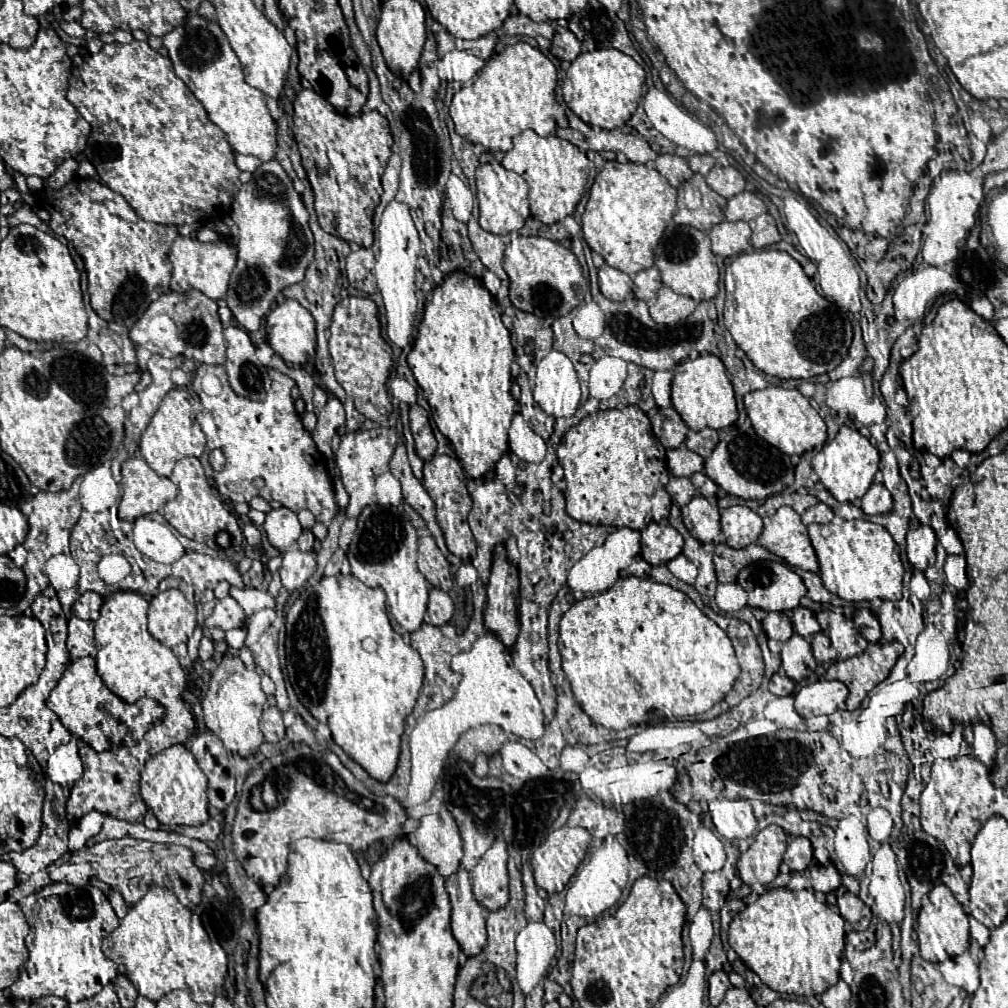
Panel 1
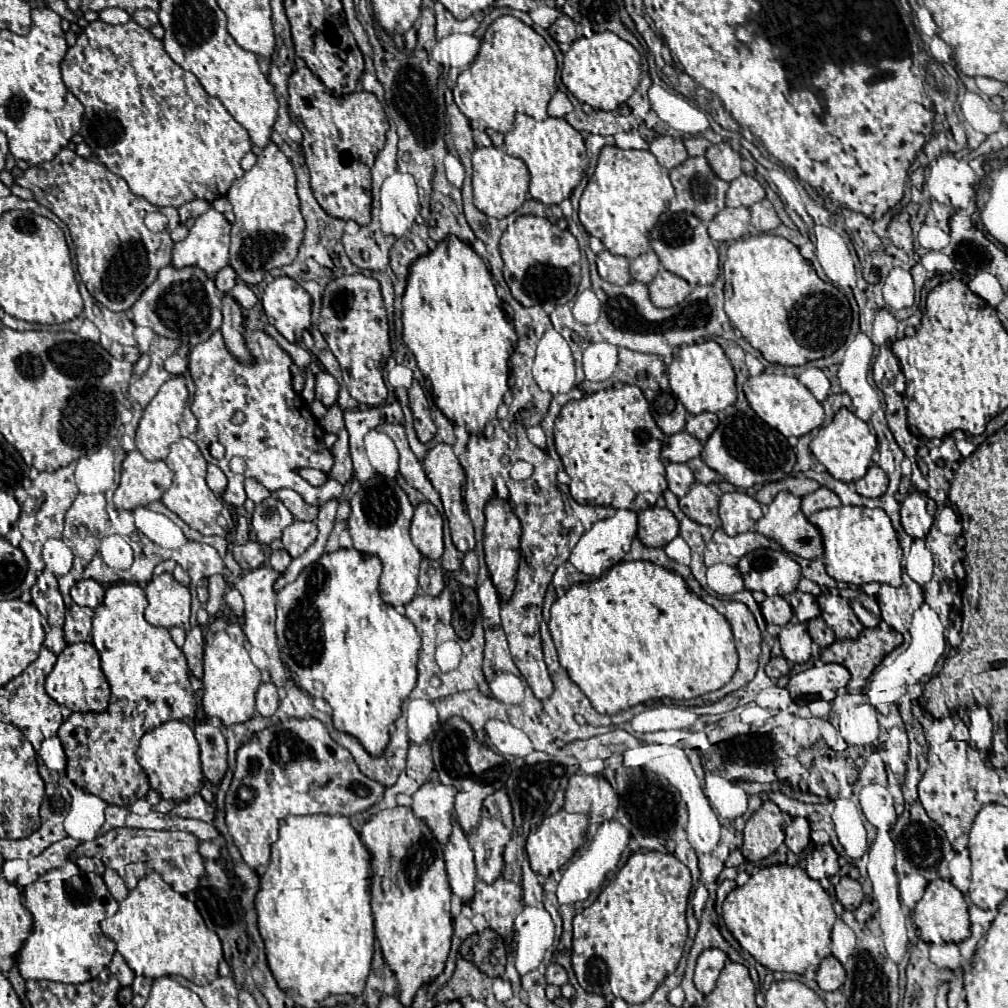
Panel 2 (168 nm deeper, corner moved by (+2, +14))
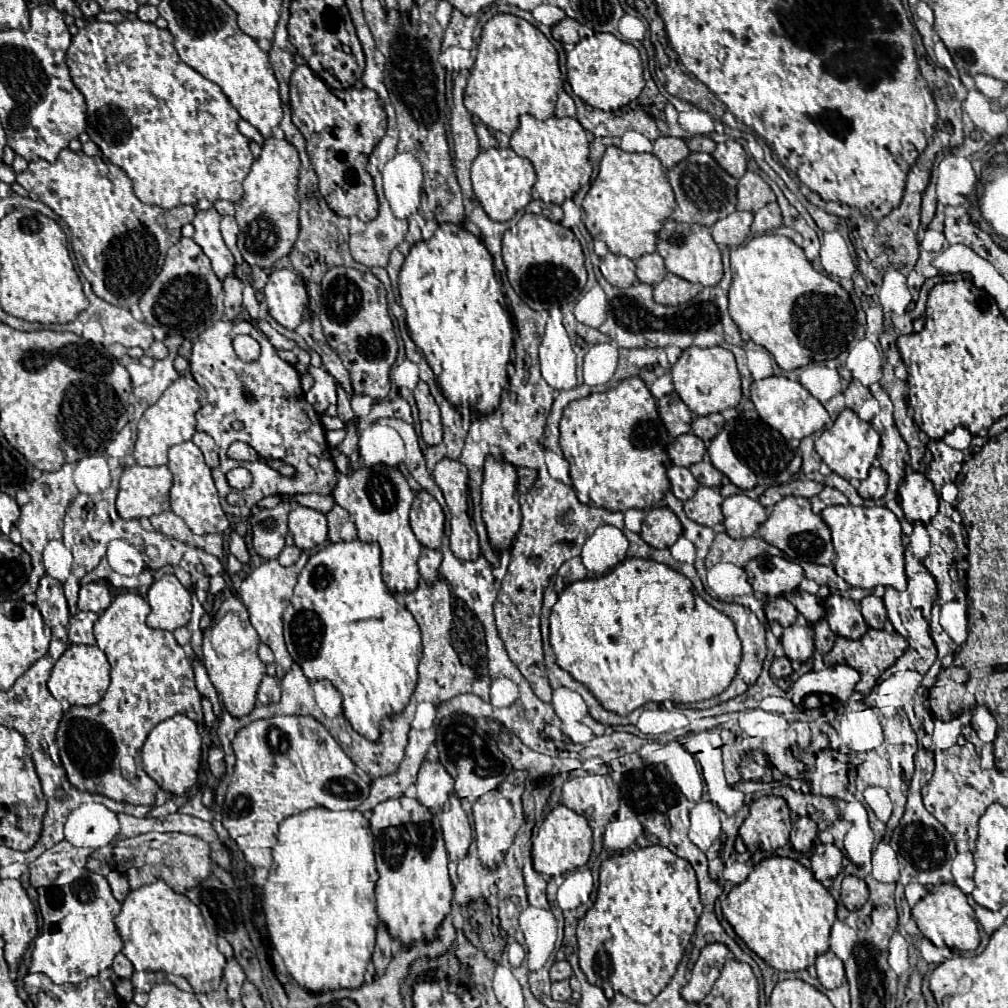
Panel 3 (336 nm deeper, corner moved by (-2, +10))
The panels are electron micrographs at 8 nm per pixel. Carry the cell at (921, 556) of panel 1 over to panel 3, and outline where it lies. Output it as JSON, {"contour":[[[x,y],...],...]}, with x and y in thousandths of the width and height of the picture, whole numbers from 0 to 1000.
{"contour":[[[904,468],[896,474],[892,482],[894,492],[894,504],[898,508],[898,514],[908,520],[916,518],[922,520],[924,514],[930,510],[932,494],[926,484],[926,480],[912,468]]]}

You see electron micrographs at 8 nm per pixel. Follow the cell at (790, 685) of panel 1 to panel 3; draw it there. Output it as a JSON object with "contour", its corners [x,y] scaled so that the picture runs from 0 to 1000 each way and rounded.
{"contour":[[[769,653],[767,659],[765,659],[765,671],[767,673],[777,673],[777,671],[783,671],[787,665],[785,665],[785,657],[783,653]]]}

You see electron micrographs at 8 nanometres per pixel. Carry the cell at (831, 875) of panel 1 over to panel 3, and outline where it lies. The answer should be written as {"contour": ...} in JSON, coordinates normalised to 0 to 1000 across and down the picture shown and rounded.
{"contour":[[[811,835],[805,845],[805,863],[813,875],[826,873],[836,861],[834,853],[836,853],[836,847],[830,839]]]}

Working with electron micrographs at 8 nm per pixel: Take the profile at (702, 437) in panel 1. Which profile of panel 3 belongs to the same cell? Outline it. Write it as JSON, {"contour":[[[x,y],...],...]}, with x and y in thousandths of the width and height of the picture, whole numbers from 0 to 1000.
{"contour":[[[703,411],[703,413],[697,413],[697,415],[691,413],[688,417],[688,427],[686,429],[689,433],[693,433],[699,440],[703,440],[707,437],[707,433],[717,427],[717,421],[719,421],[719,417],[717,417],[715,411]]]}

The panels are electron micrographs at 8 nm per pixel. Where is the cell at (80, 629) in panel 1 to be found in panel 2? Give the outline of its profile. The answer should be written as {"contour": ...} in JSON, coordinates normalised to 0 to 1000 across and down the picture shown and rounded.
{"contour":[[[72,599],[64,609],[64,635],[72,637],[88,637],[90,635],[90,611],[88,603],[80,603]]]}

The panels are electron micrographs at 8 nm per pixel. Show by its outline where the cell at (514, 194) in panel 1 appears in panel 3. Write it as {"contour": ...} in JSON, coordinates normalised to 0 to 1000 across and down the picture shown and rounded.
{"contour":[[[487,147],[477,149],[471,157],[467,165],[467,181],[471,196],[477,200],[481,212],[491,220],[503,220],[527,200],[531,169],[523,157],[513,155],[507,147]]]}

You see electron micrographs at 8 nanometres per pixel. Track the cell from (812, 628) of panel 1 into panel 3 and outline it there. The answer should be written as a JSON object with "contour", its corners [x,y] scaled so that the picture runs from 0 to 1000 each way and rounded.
{"contour":[[[789,585],[785,587],[783,591],[783,597],[791,603],[793,609],[799,611],[799,615],[803,619],[818,613],[818,603],[816,603],[816,595],[813,591],[807,591],[807,589],[801,589],[797,585]]]}

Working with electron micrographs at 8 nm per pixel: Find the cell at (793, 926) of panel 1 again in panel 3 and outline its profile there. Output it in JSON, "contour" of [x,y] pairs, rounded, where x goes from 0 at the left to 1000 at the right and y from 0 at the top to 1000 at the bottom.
{"contour":[[[765,849],[749,859],[743,871],[727,879],[717,895],[717,909],[729,927],[759,956],[777,964],[801,962],[811,948],[822,942],[822,923],[828,917],[828,891],[816,881],[805,863],[791,853]]]}

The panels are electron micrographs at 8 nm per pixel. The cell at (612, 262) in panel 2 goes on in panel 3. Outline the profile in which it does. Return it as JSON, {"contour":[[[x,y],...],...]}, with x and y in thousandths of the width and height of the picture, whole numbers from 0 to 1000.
{"contour":[[[606,250],[596,256],[596,270],[600,278],[612,286],[624,286],[632,278],[628,258],[620,254],[610,254]]]}

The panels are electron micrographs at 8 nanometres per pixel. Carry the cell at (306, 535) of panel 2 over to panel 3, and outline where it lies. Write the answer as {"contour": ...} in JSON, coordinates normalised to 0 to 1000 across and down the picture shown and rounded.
{"contour":[[[291,502],[287,508],[287,528],[297,546],[309,546],[324,536],[324,514],[309,504]]]}

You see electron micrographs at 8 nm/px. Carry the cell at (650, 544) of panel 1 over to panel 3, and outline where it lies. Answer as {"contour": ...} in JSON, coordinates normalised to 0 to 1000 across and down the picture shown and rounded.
{"contour":[[[648,504],[638,516],[636,534],[648,544],[664,544],[676,532],[676,518],[664,504]]]}

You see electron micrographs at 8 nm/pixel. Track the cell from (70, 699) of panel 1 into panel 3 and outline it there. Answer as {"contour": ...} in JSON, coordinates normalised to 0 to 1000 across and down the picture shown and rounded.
{"contour":[[[70,639],[64,645],[64,649],[55,657],[49,673],[49,687],[57,694],[66,694],[72,700],[96,698],[104,690],[106,683],[108,683],[108,657],[96,641]]]}

